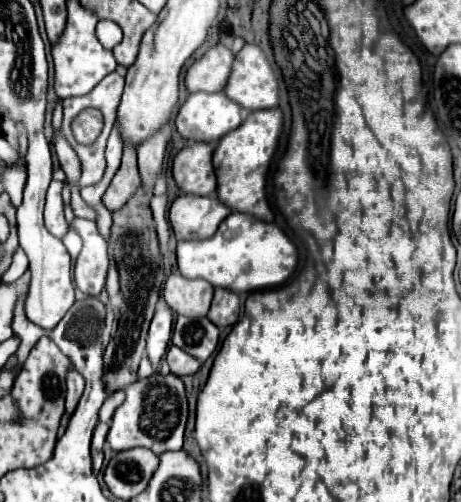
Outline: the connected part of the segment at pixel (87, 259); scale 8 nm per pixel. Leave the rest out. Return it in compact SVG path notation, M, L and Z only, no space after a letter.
M74 219L72 227L80 233L84 247L74 265L74 283L86 295L100 295L106 283L108 253L106 241L100 237L96 223L88 219Z

